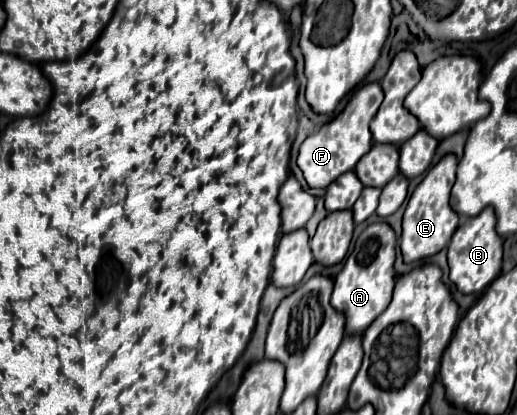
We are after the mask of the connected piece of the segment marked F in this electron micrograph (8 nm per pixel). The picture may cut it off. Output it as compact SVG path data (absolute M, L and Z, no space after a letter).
M366 83L358 87L348 103L344 105L342 113L338 113L330 123L324 123L316 133L304 139L298 153L298 167L304 173L304 179L310 187L328 187L338 175L352 171L354 165L360 161L364 153L372 147L372 133L370 133L370 121L376 115L376 109L382 103L382 87L380 83Z

